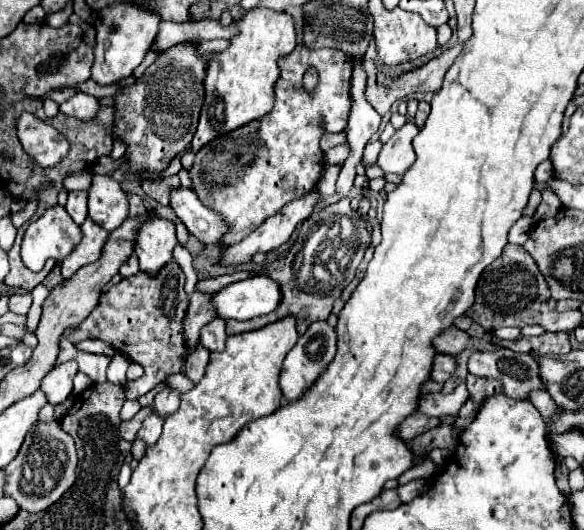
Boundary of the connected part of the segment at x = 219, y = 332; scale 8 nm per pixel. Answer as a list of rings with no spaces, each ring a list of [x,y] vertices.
[[[217,316],[217,318],[213,318],[209,324],[205,324],[205,326],[201,328],[201,338],[199,338],[199,342],[201,342],[207,350],[211,350],[211,352],[223,350],[225,340],[227,340],[227,334],[225,334],[225,320],[223,320],[223,318]]]

